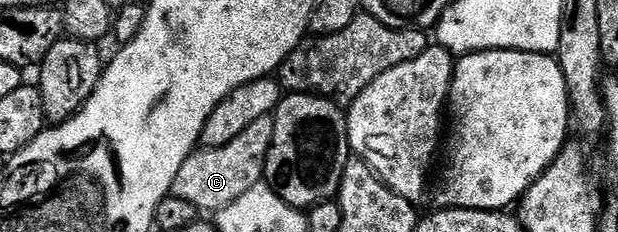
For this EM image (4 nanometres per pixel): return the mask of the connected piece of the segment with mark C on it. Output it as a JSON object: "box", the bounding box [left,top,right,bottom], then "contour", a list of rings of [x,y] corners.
{"box":[171,115,275,213],"contour":[[[266,115],[253,121],[253,125],[249,125],[241,137],[233,137],[229,145],[195,150],[185,165],[181,165],[171,186],[171,194],[181,197],[181,201],[189,201],[189,205],[198,207],[203,213],[218,213],[233,205],[233,201],[249,193],[253,185],[264,182],[269,149],[273,145],[274,124],[275,116]]]}

